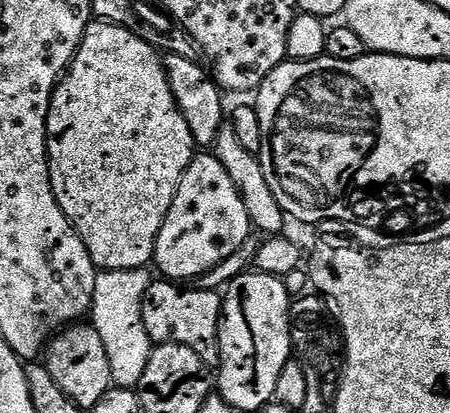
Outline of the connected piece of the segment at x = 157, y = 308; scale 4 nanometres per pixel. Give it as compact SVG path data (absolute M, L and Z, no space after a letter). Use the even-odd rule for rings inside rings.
M174 281L151 282L149 289L142 298L144 313L144 329L148 329L151 344L175 343L188 345L192 353L202 358L210 368L217 368L218 334L222 320L223 296L218 291L200 291L191 289L185 291L185 286Z

